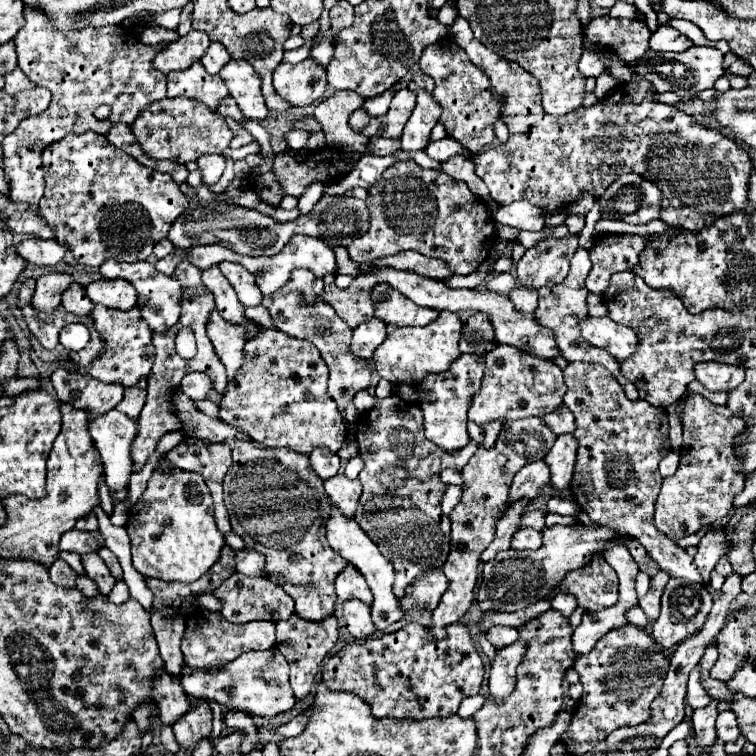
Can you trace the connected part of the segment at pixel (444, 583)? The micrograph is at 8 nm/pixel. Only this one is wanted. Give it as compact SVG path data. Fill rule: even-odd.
M432 570L428 574L422 574L412 582L412 598L420 608L434 610L442 598L442 594L448 588L448 580L442 570Z

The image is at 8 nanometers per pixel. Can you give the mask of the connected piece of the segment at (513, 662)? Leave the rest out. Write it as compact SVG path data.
M520 636L516 644L510 644L508 648L500 648L496 652L496 658L492 660L490 668L490 696L492 698L506 698L512 694L512 688L516 684L516 668L524 660L524 638Z

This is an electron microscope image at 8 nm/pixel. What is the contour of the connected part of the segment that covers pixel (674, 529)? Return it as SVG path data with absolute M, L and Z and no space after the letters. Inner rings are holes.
M688 394L682 408L682 428L684 428L684 444L680 450L680 466L674 476L664 478L660 496L655 503L654 523L660 532L664 532L670 540L684 538L688 534L696 534L702 526L708 526L724 516L728 516L732 508L732 500L744 488L744 472L740 472L740 456L736 456L736 436L746 430L744 420L734 416L726 406L716 406L706 400L702 394Z

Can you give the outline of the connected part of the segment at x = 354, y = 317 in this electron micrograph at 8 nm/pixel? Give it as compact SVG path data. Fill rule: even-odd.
M362 274L348 288L338 288L336 284L324 286L320 300L330 304L350 328L356 328L374 318L374 302L370 294L376 284L378 280L374 276Z

